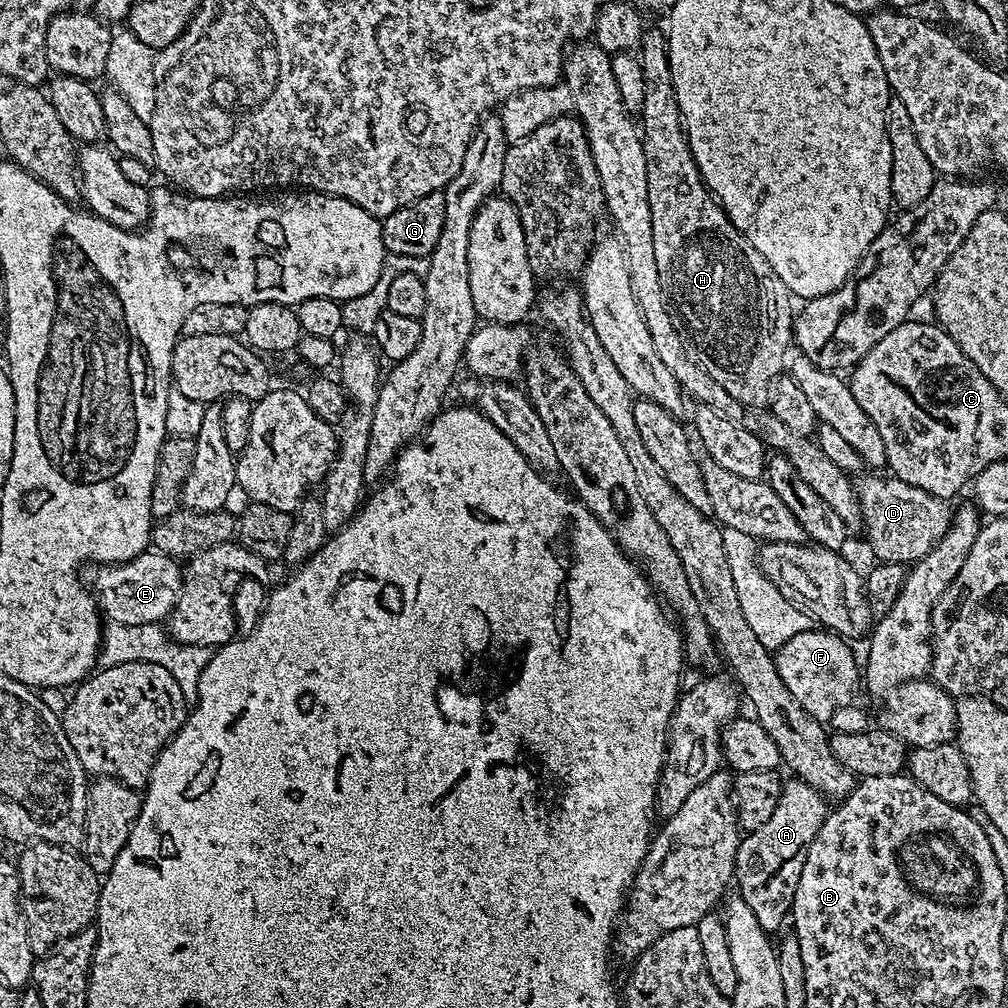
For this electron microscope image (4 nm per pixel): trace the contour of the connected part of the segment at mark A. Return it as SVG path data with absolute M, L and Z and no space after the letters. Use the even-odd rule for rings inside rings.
M788 778L784 780L784 790L774 814L741 839L736 855L734 884L740 887L737 888L739 896L746 906L750 906L750 910L754 910L754 918L758 918L765 932L776 934L789 919L794 894L798 890L798 878L802 878L802 866L806 866L810 842L818 834L829 811L830 804L824 793L805 780Z

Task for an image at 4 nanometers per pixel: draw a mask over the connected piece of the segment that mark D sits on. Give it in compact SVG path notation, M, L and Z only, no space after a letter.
M880 474L868 475L872 476L857 479L855 485L856 496L866 517L867 531L872 531L872 552L877 556L875 559L885 564L911 566L926 554L930 554L930 550L948 533L948 527L952 525L953 509L951 507L948 509L950 504L947 499L934 497L926 490L918 486L910 486L910 482L898 480L891 474L885 474L884 477L880 477Z

